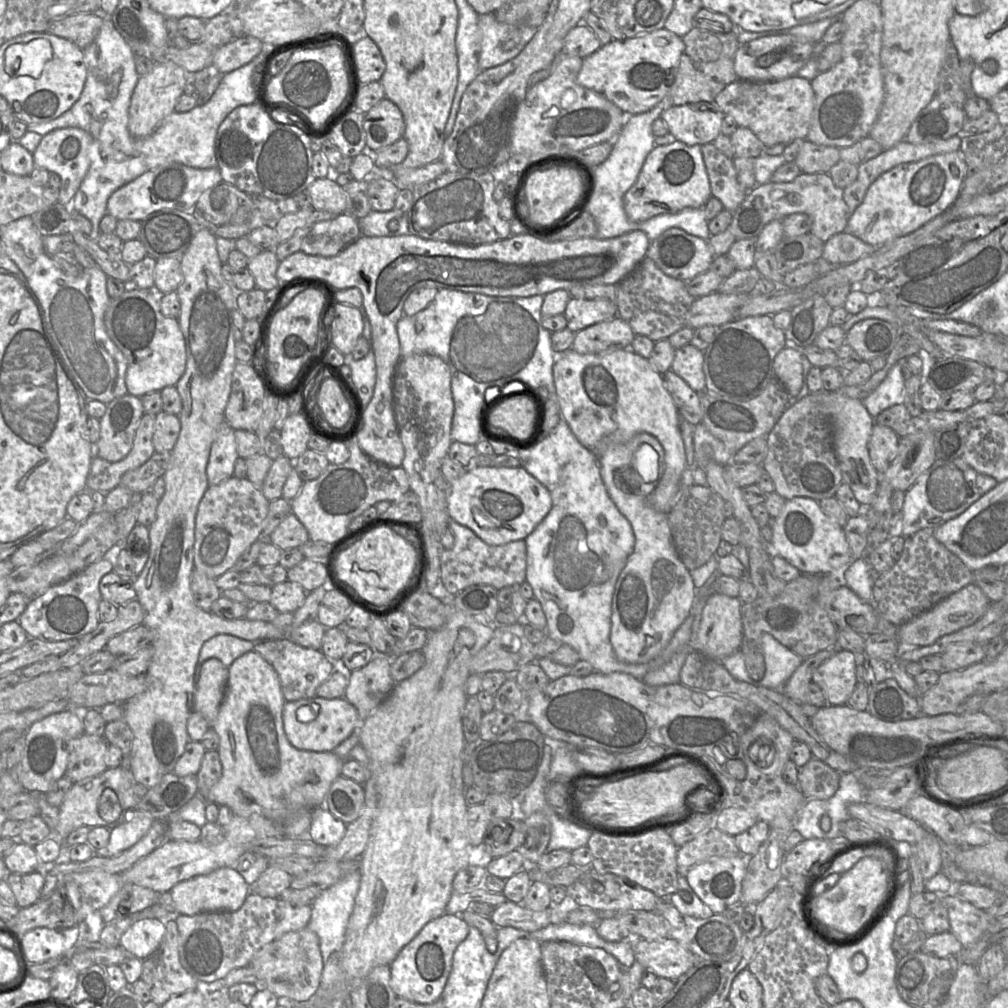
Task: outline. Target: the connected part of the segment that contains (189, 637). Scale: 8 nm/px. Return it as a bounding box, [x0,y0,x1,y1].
[124,229,288,788]

